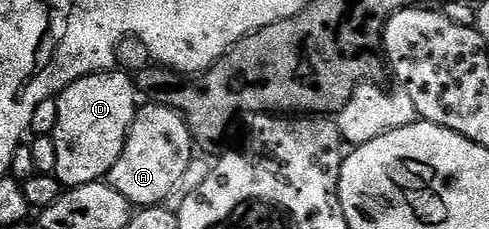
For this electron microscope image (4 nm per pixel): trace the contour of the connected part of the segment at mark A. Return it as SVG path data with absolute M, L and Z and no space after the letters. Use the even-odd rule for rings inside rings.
M148 104L137 107L122 154L109 170L107 183L133 206L160 206L178 186L194 157L194 141L183 115L175 107Z

